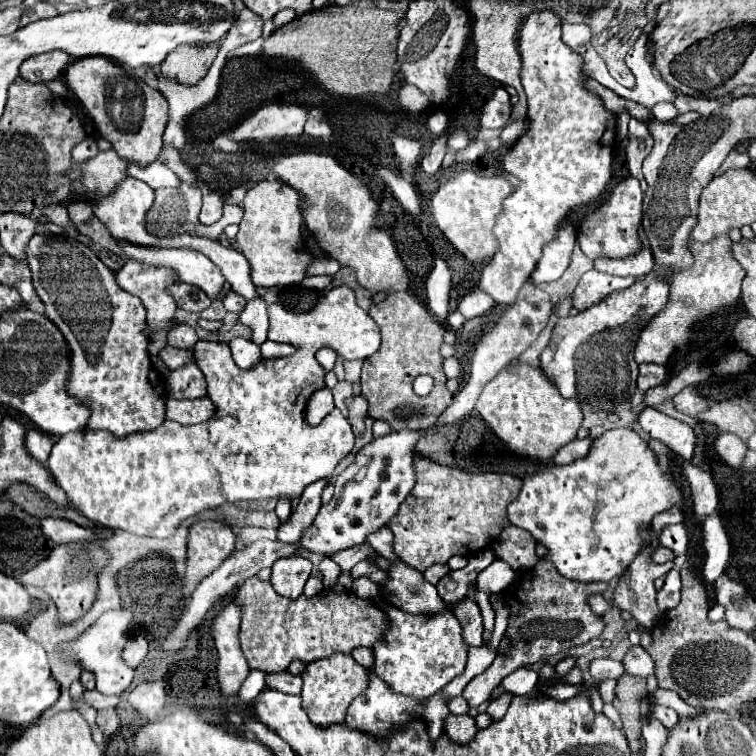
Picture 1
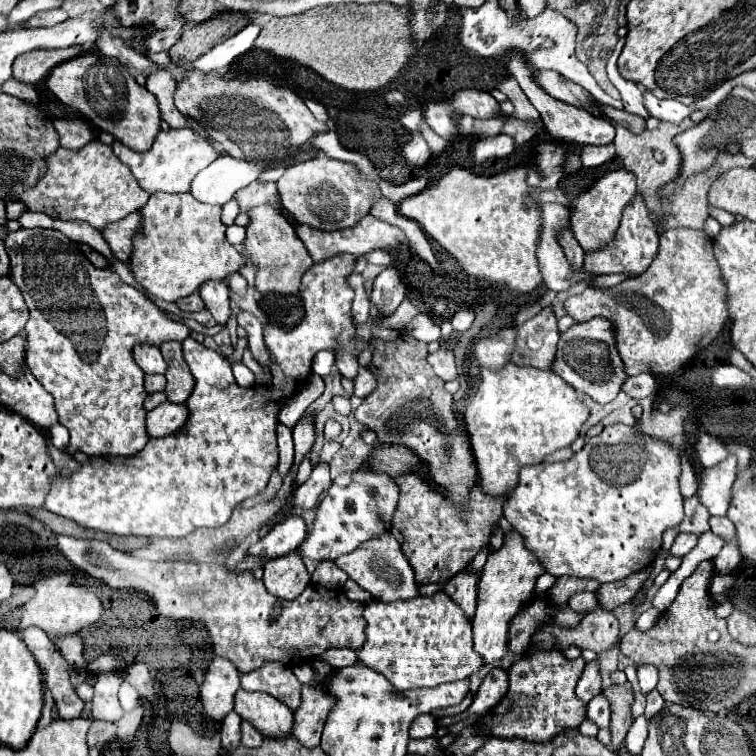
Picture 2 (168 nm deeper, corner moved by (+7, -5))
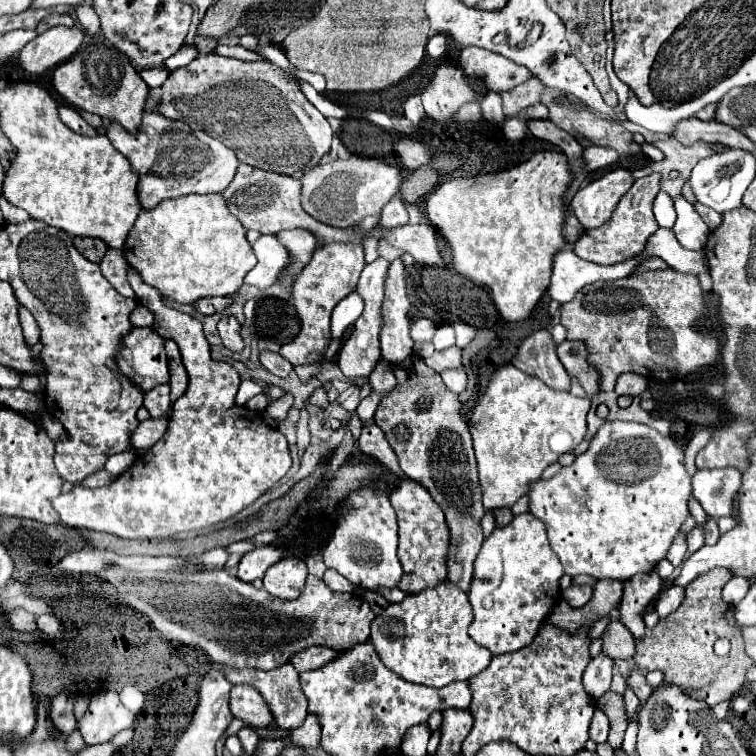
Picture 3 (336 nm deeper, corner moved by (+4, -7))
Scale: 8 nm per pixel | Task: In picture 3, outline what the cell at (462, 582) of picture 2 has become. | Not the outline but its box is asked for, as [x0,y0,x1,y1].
[375,355,485,591]

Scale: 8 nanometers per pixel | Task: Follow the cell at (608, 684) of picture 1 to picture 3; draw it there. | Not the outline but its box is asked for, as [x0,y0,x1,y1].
[589,711,609,743]

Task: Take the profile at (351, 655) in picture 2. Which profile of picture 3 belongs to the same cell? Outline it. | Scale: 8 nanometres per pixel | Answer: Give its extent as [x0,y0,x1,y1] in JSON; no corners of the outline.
[289,647,341,673]

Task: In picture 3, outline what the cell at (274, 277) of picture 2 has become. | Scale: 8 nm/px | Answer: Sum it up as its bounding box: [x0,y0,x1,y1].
[277,229,317,283]

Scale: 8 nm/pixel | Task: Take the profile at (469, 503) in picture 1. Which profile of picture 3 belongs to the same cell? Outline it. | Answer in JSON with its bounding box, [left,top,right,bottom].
[391,479,447,593]

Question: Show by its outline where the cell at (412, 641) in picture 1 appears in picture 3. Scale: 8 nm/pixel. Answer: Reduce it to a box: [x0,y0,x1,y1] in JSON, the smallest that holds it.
[371,581,491,687]

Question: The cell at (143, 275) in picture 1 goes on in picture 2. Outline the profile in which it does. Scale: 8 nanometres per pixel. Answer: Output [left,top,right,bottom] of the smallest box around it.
[130,193,246,301]

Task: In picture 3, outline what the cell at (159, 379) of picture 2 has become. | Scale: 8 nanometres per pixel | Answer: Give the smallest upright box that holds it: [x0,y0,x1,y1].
[143,385,171,417]

